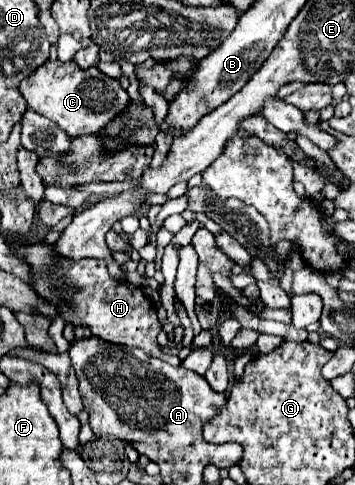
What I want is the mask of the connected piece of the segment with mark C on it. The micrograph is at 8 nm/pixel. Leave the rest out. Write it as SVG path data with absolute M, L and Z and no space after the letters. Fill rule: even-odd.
M47 60L47 64L41 64L23 84L19 84L19 92L23 92L27 108L57 122L71 138L101 132L101 128L123 112L129 102L129 94L119 86L119 80L105 76L97 68L81 70L73 60Z

